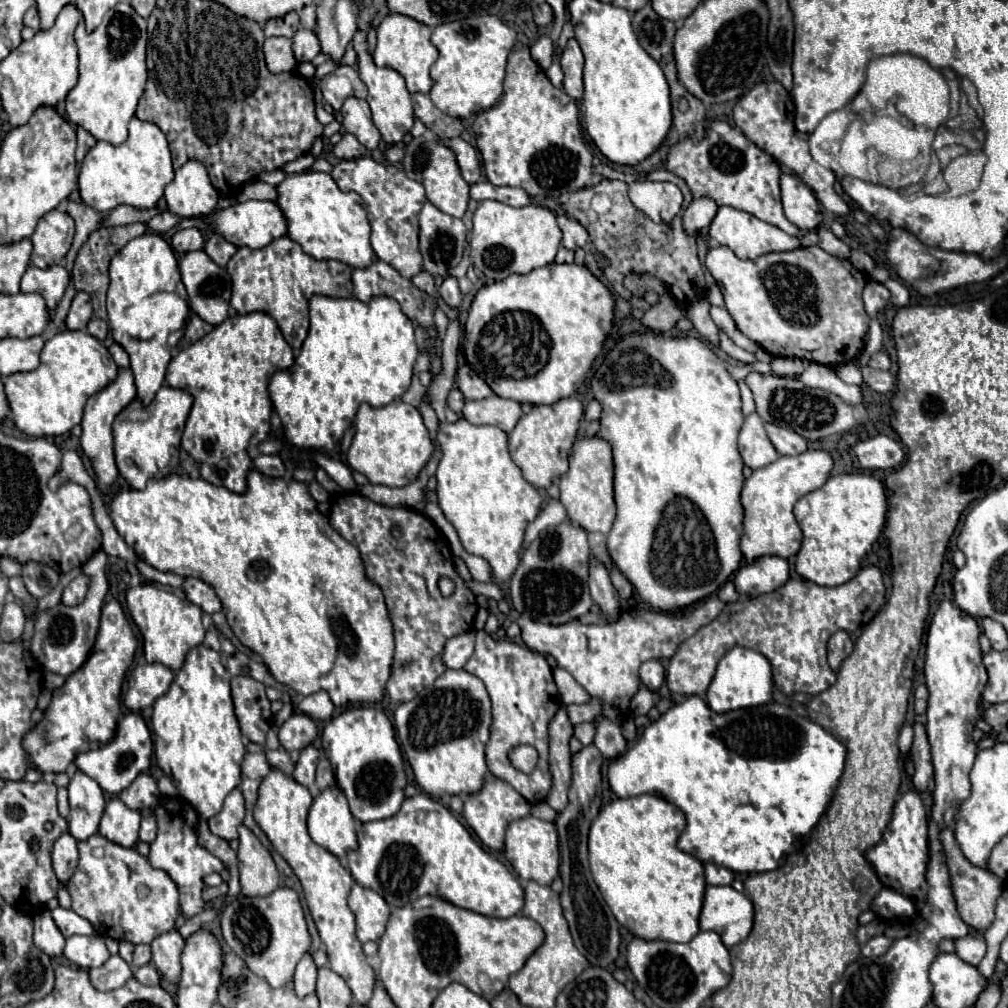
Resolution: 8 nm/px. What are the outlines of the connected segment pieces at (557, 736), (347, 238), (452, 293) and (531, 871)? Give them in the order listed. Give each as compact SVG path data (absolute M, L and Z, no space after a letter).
M561 704L553 720L549 722L549 764L553 774L553 786L547 796L547 804L557 812L561 812L567 806L567 792L571 786L571 736L573 726L569 722L565 704Z
M299 172L287 174L281 184L275 186L275 204L281 208L287 220L287 236L293 238L305 254L321 260L333 258L353 268L365 268L373 262L373 248L369 242L371 226L361 206L361 198L353 192L341 192L329 172Z
M453 276L445 278L439 294L441 294L441 298L443 298L451 308L459 308L459 304L461 304L461 292L459 292L457 280L455 280Z
M525 816L513 820L505 832L505 858L511 862L513 870L521 880L535 880L537 884L551 884L559 868L559 838L553 822L539 820L535 816Z

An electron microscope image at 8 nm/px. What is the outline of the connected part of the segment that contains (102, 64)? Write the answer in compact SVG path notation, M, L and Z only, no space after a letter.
M119 2L93 32L85 32L85 22L81 20L75 30L75 42L79 48L79 82L67 94L67 118L89 130L97 140L117 146L127 140L127 124L135 116L147 82L147 22L131 4Z

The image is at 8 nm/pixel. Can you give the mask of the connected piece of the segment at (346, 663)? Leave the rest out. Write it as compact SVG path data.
M251 468L247 474L247 490L245 494L235 494L227 490L225 486L215 486L207 480L191 478L191 476L181 476L181 474L169 474L165 478L153 478L147 482L145 490L117 490L115 496L109 502L109 516L113 520L113 526L117 532L123 536L129 548L135 550L135 554L147 562L149 566L161 570L161 572L173 572L179 576L199 576L201 580L209 582L217 596L223 602L227 622L233 630L233 634L239 638L239 642L247 648L251 648L255 654L259 654L273 678L295 692L309 696L317 690L327 690L335 706L353 706L359 702L379 702L383 698L383 688L385 682L389 680L391 674L391 662L393 662L393 624L389 622L389 614L385 610L385 600L381 598L381 590L377 586L369 586L365 582L365 568L361 566L361 556L345 538L341 538L331 526L325 514L319 512L317 502L311 498L309 488L305 482L297 480L285 480L285 478L269 478L261 474L259 470Z

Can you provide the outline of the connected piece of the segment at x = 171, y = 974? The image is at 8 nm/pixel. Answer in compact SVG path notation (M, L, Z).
M173 928L169 932L159 934L157 938L153 938L151 942L151 950L153 950L153 964L155 968L169 980L169 982L177 982L179 974L181 974L181 950L185 946L185 940L181 938L179 930Z

